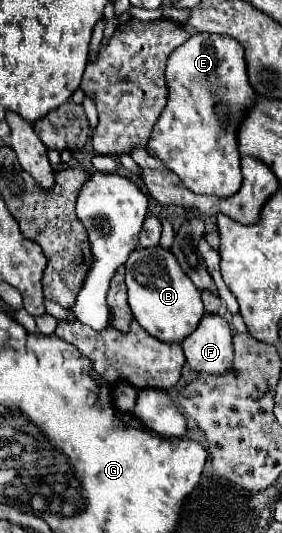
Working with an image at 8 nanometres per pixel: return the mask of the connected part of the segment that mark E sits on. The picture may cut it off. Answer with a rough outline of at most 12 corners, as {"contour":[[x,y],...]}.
{"contour":[[194,33],[166,67],[148,153],[192,193],[242,183],[254,89],[236,39]]}

